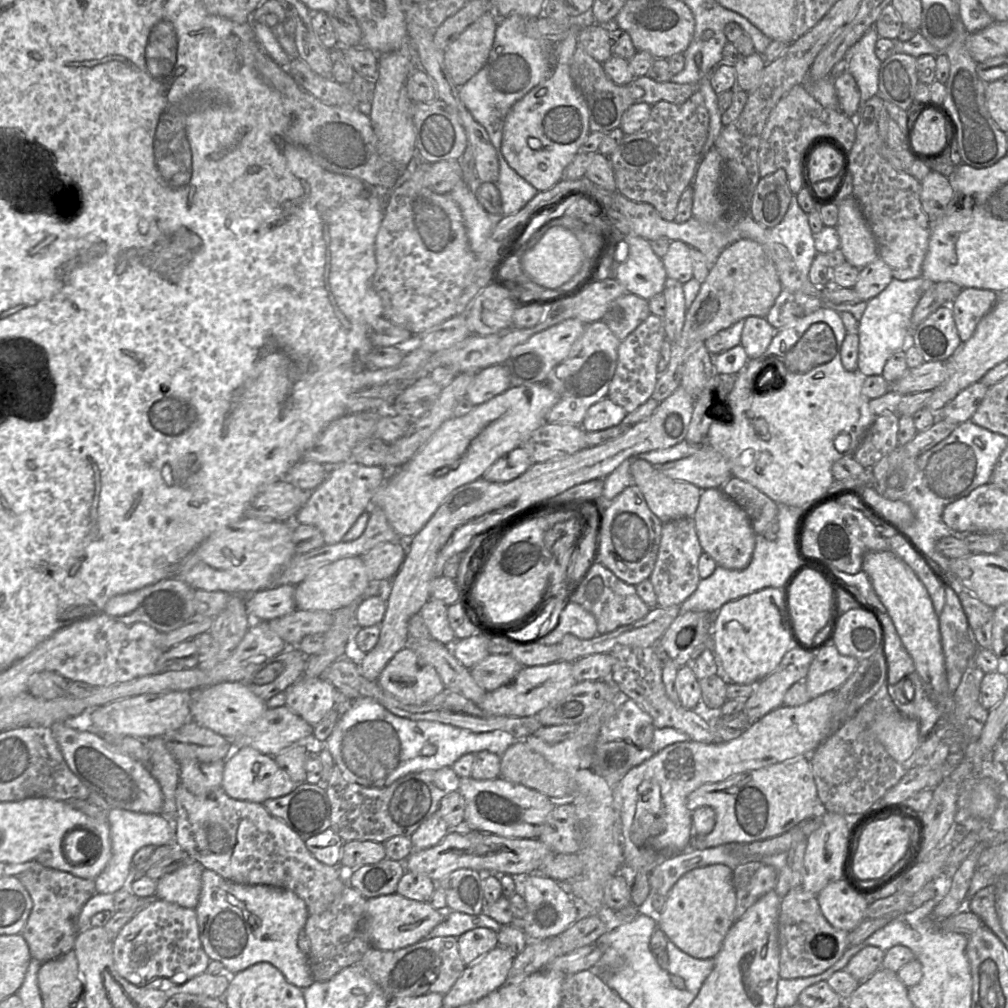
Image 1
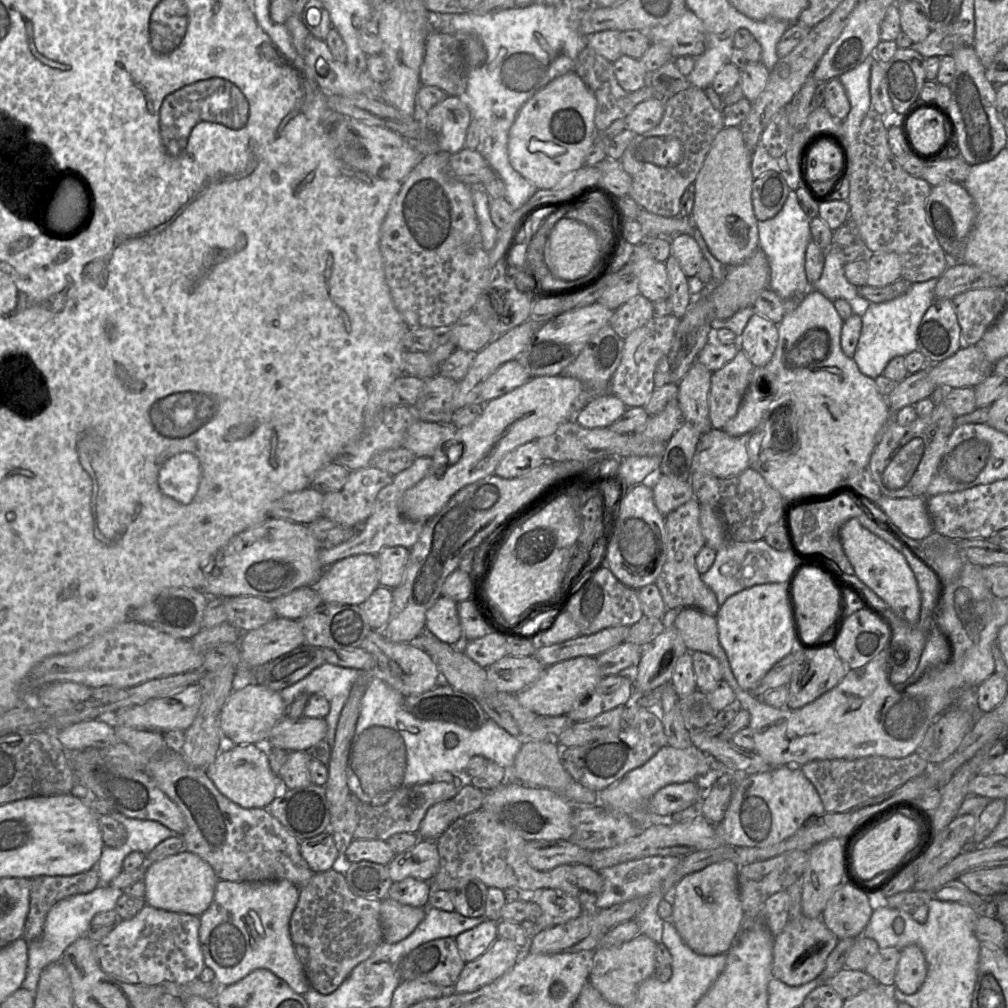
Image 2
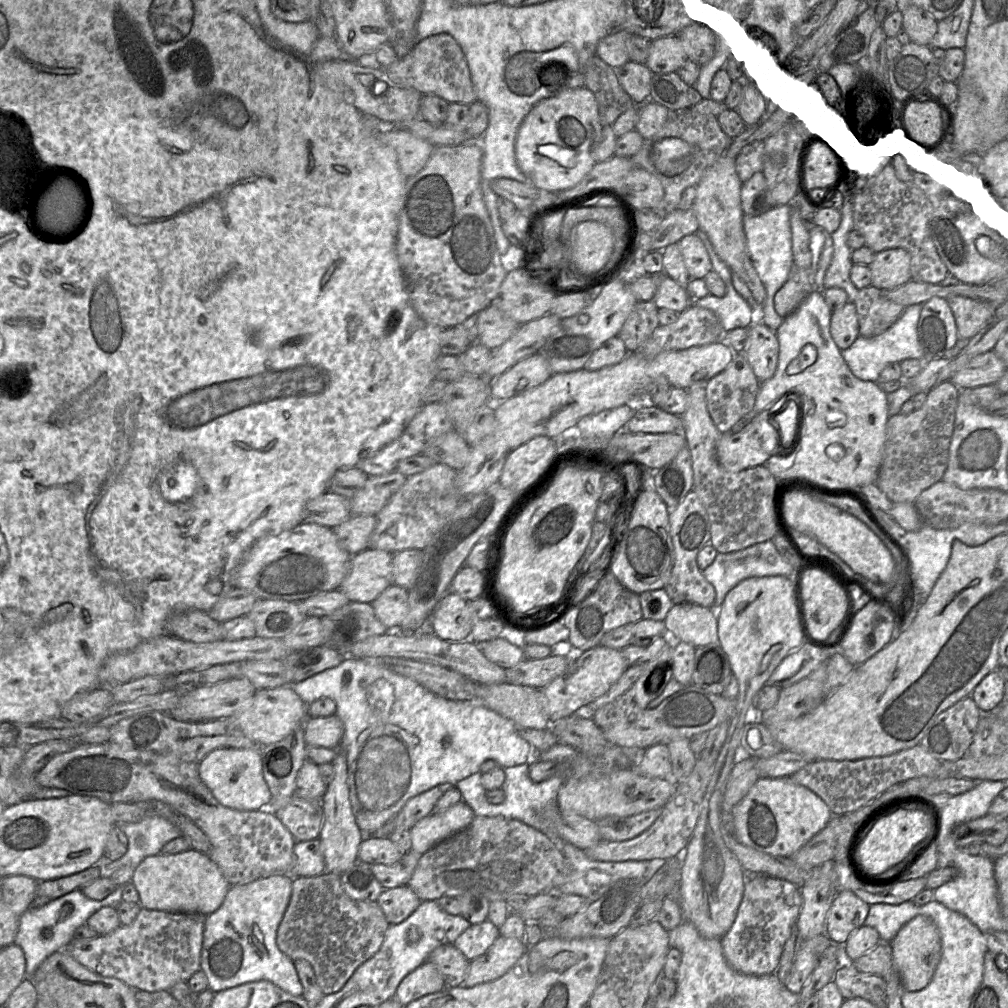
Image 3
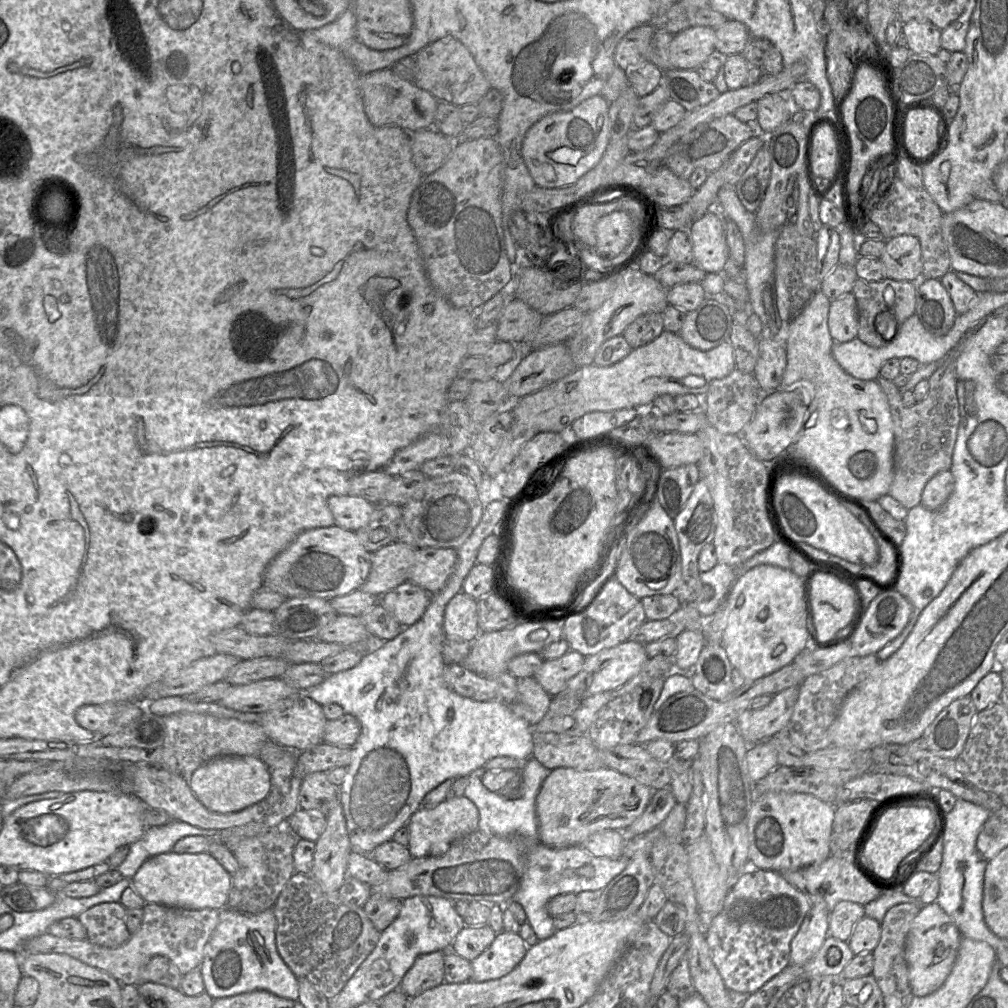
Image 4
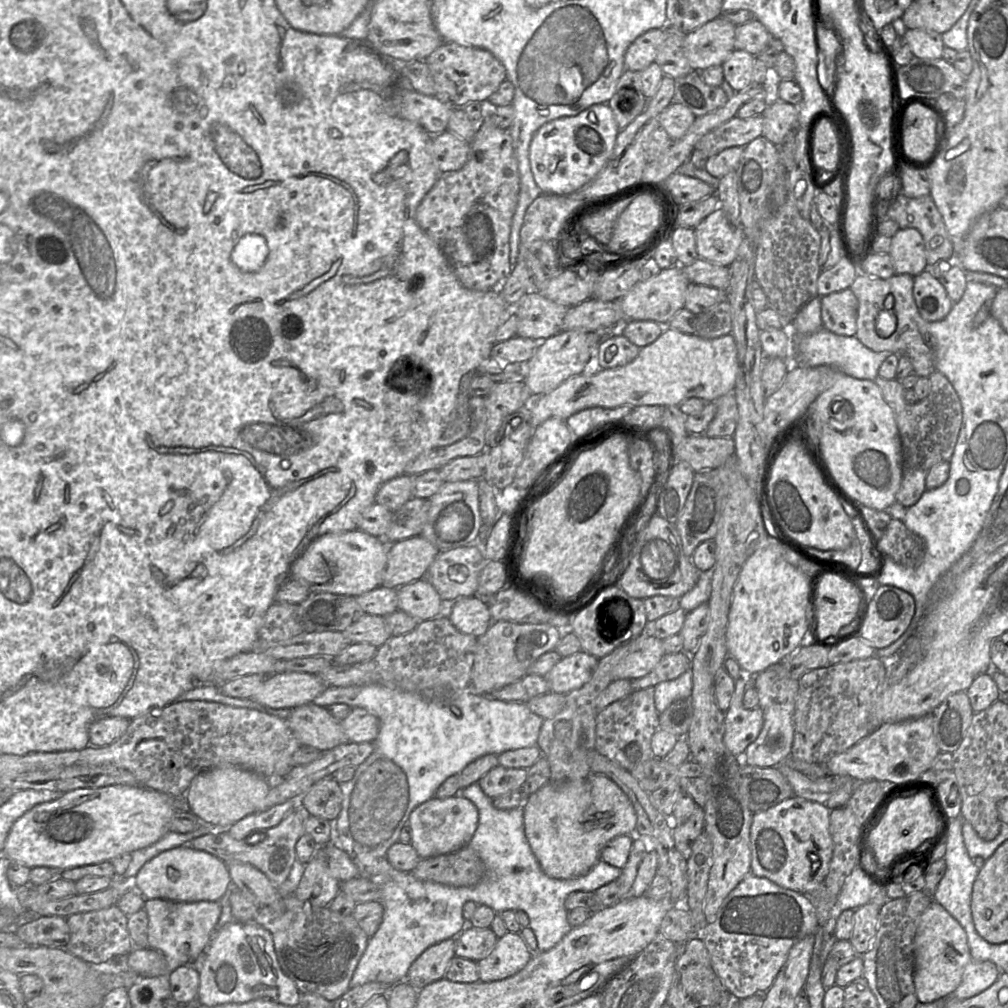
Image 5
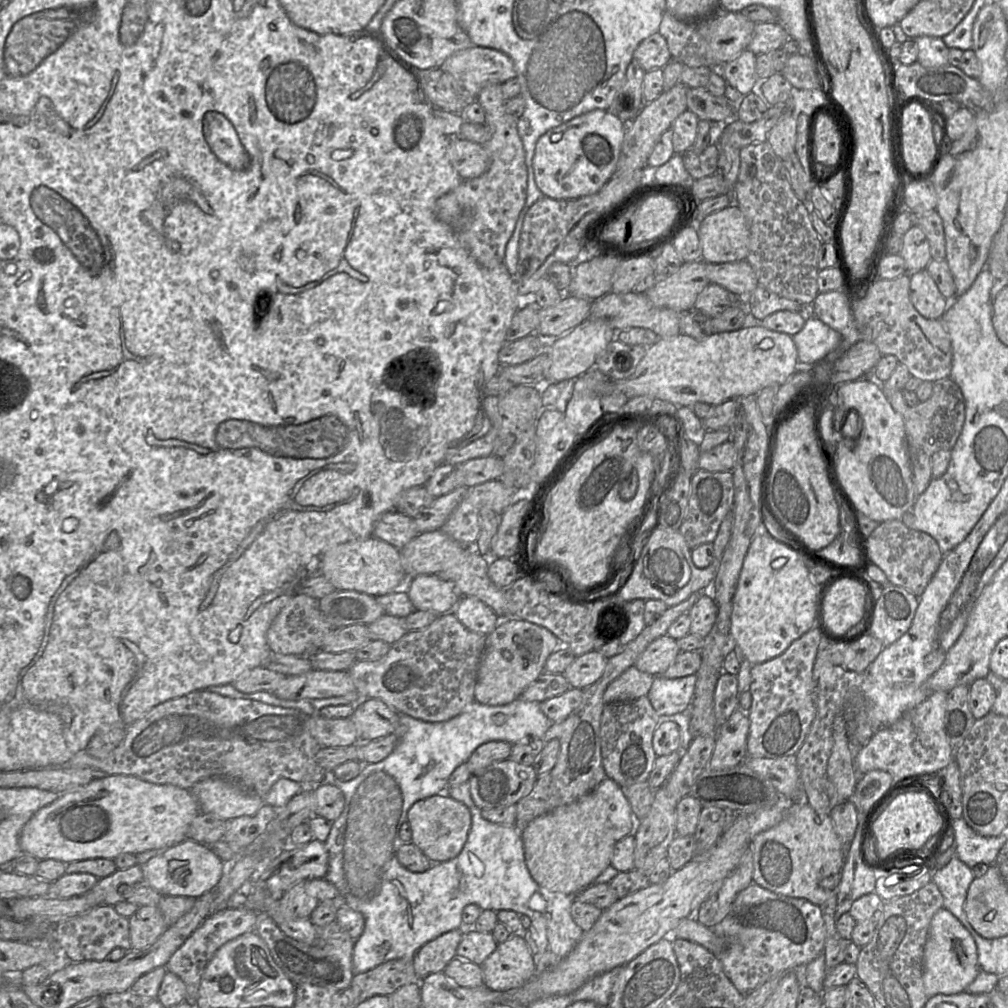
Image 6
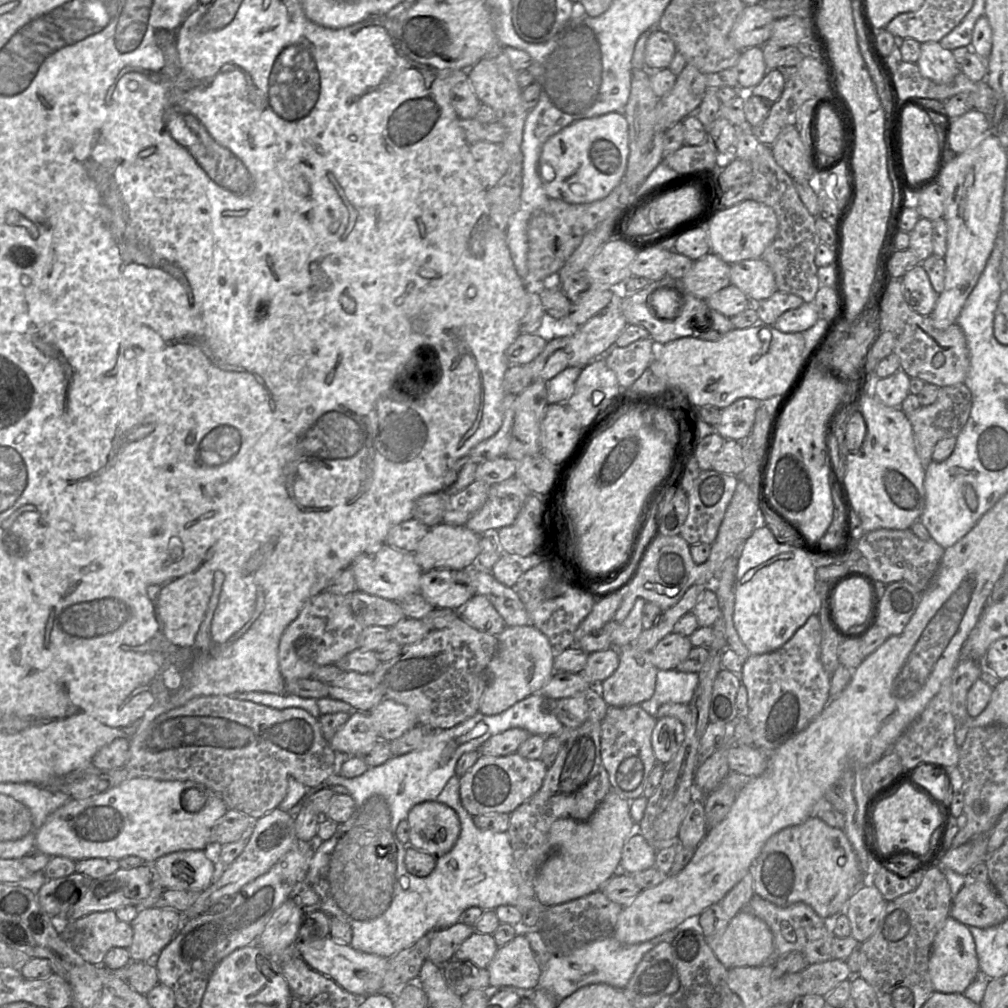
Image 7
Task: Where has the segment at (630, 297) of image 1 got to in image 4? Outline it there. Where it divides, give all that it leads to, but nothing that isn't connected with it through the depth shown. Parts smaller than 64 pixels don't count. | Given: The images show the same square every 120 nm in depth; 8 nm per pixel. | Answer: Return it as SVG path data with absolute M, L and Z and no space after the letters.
M648 313L628 325L622 333L622 337L632 349L635 349L652 342L663 331L662 313Z

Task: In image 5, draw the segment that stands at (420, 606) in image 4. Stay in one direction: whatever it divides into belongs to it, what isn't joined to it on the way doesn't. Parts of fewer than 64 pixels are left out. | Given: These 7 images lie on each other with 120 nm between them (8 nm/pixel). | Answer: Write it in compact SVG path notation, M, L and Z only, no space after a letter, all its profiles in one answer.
M425 579L416 580L397 589L398 610L421 621L442 615L447 606L435 588Z

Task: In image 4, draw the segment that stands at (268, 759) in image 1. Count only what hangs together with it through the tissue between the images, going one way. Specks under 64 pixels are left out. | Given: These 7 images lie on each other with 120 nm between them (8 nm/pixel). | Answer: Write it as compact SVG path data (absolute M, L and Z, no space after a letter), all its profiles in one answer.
M256 756L214 758L194 770L187 779L199 801L206 808L217 813L225 814L243 810L266 799L271 791L268 766Z

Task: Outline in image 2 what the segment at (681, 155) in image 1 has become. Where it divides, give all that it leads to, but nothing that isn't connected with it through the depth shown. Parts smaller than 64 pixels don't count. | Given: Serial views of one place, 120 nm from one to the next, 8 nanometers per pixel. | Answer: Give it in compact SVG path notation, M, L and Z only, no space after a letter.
M692 85L665 100L664 114L660 123L643 134L636 134L619 159L632 180L628 196L650 213L666 218L679 216L683 193L691 183L694 184L716 135L724 127L722 112L714 108L702 88Z

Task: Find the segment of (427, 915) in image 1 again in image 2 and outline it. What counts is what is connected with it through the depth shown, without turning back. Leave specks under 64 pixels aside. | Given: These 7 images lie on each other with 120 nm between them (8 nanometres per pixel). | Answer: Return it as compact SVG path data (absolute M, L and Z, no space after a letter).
M389 897L381 900L380 916L383 941L396 943L409 936L423 920L424 907L401 904Z

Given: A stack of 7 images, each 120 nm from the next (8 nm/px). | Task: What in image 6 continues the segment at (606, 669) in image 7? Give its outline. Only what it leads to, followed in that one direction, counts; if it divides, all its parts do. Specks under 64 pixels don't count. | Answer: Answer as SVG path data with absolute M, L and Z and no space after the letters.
M590 651L575 660L562 675L571 688L585 689L595 683L603 674L608 659L597 651Z

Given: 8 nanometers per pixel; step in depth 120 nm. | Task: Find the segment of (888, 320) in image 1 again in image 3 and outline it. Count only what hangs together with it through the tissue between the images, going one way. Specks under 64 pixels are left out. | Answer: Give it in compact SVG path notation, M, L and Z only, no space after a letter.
M914 304L905 307L901 316L885 332L872 338L865 338L859 335L849 348L841 350L842 357L855 377L862 381L878 382L882 370L890 363L901 363L905 359L921 359L925 361L917 333L922 305Z

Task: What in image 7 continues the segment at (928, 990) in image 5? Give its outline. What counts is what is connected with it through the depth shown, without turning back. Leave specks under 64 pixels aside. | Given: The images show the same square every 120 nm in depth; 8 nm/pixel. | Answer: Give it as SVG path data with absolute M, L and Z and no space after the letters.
M949 916L938 930L931 947L929 975L936 992L964 993L979 975L975 942L968 926Z

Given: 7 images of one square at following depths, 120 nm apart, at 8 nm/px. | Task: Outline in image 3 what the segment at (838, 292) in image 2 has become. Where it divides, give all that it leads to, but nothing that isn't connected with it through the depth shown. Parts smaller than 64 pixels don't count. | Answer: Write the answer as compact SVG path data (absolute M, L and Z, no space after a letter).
M845 191L844 201L840 208L840 213L841 213L840 225L838 229L831 234L834 250L833 250L833 256L832 256L830 266L827 269L827 272L824 277L823 289L832 288L832 287L841 288L847 293L848 302L854 303L859 290L850 279L850 270L851 270L851 267L853 266L853 263L851 260L852 250L847 245L848 234L854 228L853 192L852 192L852 195L846 195L846 191Z

